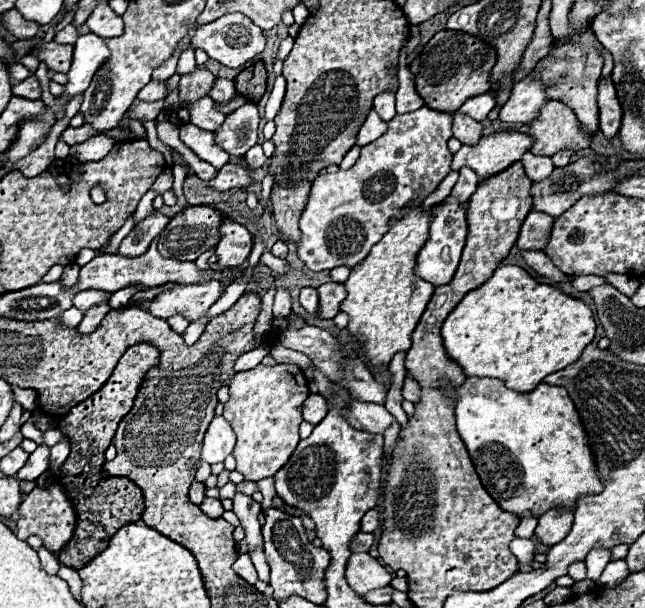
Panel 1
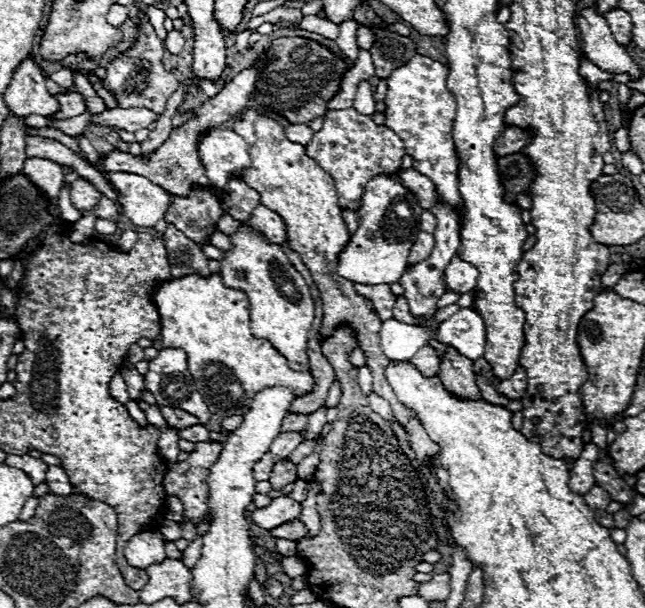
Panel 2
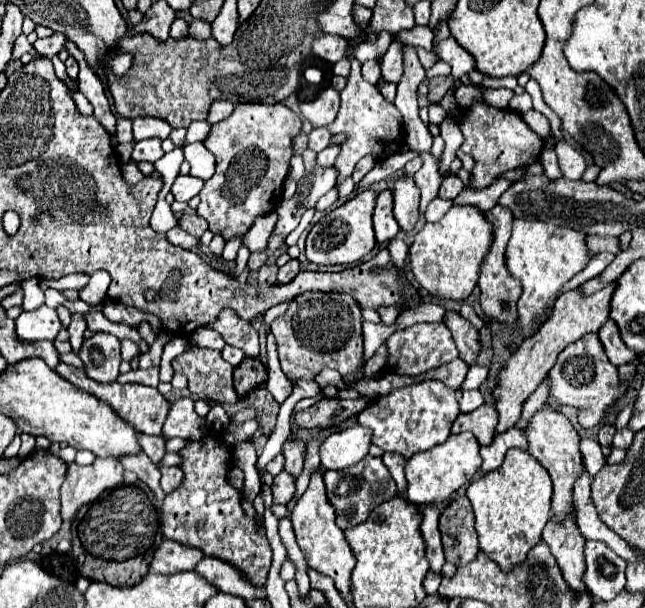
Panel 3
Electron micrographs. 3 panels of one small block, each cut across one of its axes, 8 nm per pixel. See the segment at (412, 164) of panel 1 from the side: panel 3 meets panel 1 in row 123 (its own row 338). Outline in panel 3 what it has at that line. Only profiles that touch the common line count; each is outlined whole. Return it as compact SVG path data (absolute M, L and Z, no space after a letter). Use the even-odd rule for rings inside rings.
M422 322L422 324L414 324L410 328L404 328L404 330L396 330L388 338L388 354L390 354L388 370L398 372L398 374L408 374L408 376L422 374L430 368L442 366L442 364L458 358L458 350L450 336L450 330L442 322L438 322L438 324Z

